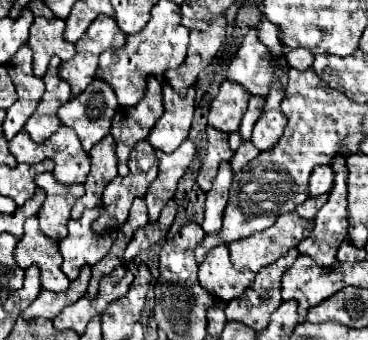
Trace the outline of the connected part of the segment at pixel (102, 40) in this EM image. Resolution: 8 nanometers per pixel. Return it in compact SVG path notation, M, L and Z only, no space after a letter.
M97 16L97 20L91 22L91 28L87 28L83 38L75 44L77 54L59 66L59 76L71 86L71 98L79 96L87 84L93 82L99 54L109 48L121 48L123 44L125 36L113 18Z

